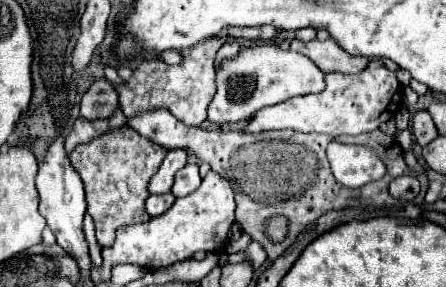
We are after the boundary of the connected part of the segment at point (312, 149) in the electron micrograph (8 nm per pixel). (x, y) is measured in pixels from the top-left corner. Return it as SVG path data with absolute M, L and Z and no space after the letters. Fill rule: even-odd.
M149 109L141 111L141 115L135 115L127 119L127 125L135 129L139 135L163 145L165 149L187 149L193 151L201 161L207 161L213 171L219 175L225 175L235 191L237 211L235 219L243 227L243 231L257 241L269 261L275 261L279 255L287 251L297 239L301 231L305 231L311 223L315 223L321 215L329 211L341 211L345 207L393 207L399 205L395 197L389 195L389 183L399 175L415 175L421 181L421 195L417 195L415 203L421 205L425 191L427 191L427 175L417 173L407 167L403 149L395 141L395 137L377 137L377 133L385 135L383 131L373 131L365 135L341 135L337 139L331 139L327 135L319 133L299 133L293 129L285 131L263 131L255 135L247 135L241 131L207 131L201 127L187 127L177 117L173 117L167 109ZM331 141L339 143L363 143L373 145L373 149L379 153L379 157L387 163L387 175L381 181L367 183L361 189L343 187L337 183L331 175L331 167L325 155L325 149ZM333 185L333 189L331 189ZM273 215L287 215L289 217L289 235L283 243L273 245L269 243L267 235L263 233L263 223Z

